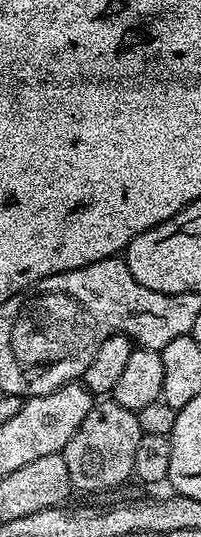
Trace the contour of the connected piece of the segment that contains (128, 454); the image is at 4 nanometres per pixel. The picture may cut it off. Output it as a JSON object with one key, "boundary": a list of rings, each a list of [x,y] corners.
{"boundary":[[[101,399],[94,404],[91,411],[87,411],[87,419],[79,423],[79,431],[71,435],[71,439],[65,448],[65,462],[67,463],[67,475],[71,475],[73,489],[82,489],[85,493],[105,493],[108,489],[117,489],[125,480],[133,477],[135,467],[135,451],[139,448],[139,439],[142,431],[136,412],[123,407],[112,399]]]}

